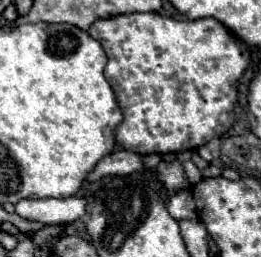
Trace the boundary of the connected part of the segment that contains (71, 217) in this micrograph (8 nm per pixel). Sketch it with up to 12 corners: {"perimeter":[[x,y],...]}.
{"perimeter":[[22,199],[16,213],[44,225],[72,223],[86,199]]}

